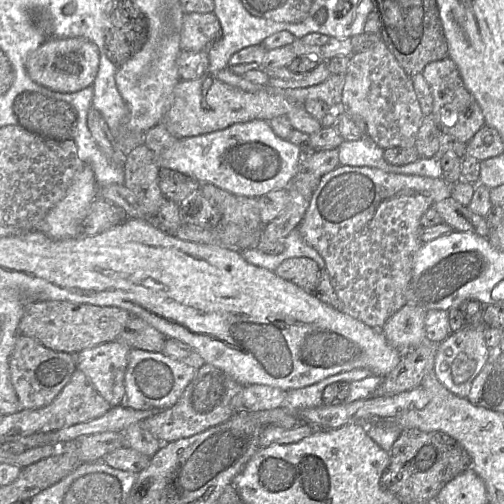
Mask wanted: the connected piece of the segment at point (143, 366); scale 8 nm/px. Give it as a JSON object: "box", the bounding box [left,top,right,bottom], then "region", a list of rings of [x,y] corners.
{"box":[124,348,196,409],"region":[[[138,348],[130,350],[124,376],[124,405],[136,409],[167,409],[181,397],[196,373],[195,368],[178,361],[163,351],[151,352]]]}

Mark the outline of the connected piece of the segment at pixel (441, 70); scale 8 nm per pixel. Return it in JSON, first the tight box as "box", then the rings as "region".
{"box":[422,57,485,144],"region":[[[448,57],[444,60],[429,63],[422,74],[432,93],[433,109],[431,116],[436,125],[440,131],[467,144],[485,125],[485,120],[478,102],[465,87],[457,65]]]}

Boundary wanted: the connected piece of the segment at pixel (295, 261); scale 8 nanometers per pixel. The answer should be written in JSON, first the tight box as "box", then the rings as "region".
{"box":[274,257,319,293],"region":[[[292,257],[282,261],[274,272],[280,278],[290,281],[312,293],[316,287],[319,267],[310,258]]]}

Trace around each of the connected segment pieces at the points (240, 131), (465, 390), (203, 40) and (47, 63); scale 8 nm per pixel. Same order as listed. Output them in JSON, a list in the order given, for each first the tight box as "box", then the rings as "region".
[{"box":[159,119,302,197],"region":[[[254,119],[200,134],[177,138],[159,154],[159,167],[183,173],[199,183],[209,183],[231,194],[259,197],[268,192],[287,188],[297,172],[302,150],[281,139],[266,120]]]},{"box":[433,324,492,398],"region":[[[482,324],[473,329],[464,329],[451,333],[438,345],[433,372],[438,381],[452,394],[467,398],[473,380],[481,372],[483,367],[491,361],[492,350],[487,347],[484,333],[487,328]]]},{"box":[180,13,221,51],"region":[[[185,13],[180,35],[181,50],[207,51],[221,36],[221,26],[211,13]]]},{"box":[26,37,99,93],"region":[[[81,37],[51,39],[37,48],[26,61],[30,78],[56,92],[73,93],[93,84],[99,65],[97,46]]]}]

